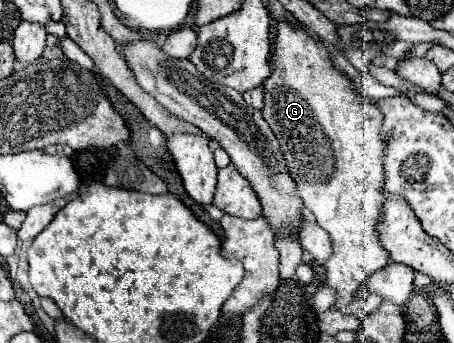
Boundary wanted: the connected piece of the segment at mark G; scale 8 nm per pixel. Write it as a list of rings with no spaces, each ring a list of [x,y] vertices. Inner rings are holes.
[[[288,19],[278,21],[272,55],[274,71],[262,83],[262,115],[280,143],[304,207],[310,209],[318,225],[330,233],[334,253],[326,263],[326,281],[338,291],[334,305],[342,313],[354,315],[364,307],[364,281],[368,281],[368,273],[374,273],[390,263],[388,251],[382,247],[376,231],[376,225],[380,225],[384,217],[384,155],[388,137],[384,135],[382,111],[378,109],[376,101],[366,97],[358,85],[334,65],[330,51],[308,33],[310,29],[300,23],[292,23]]]

